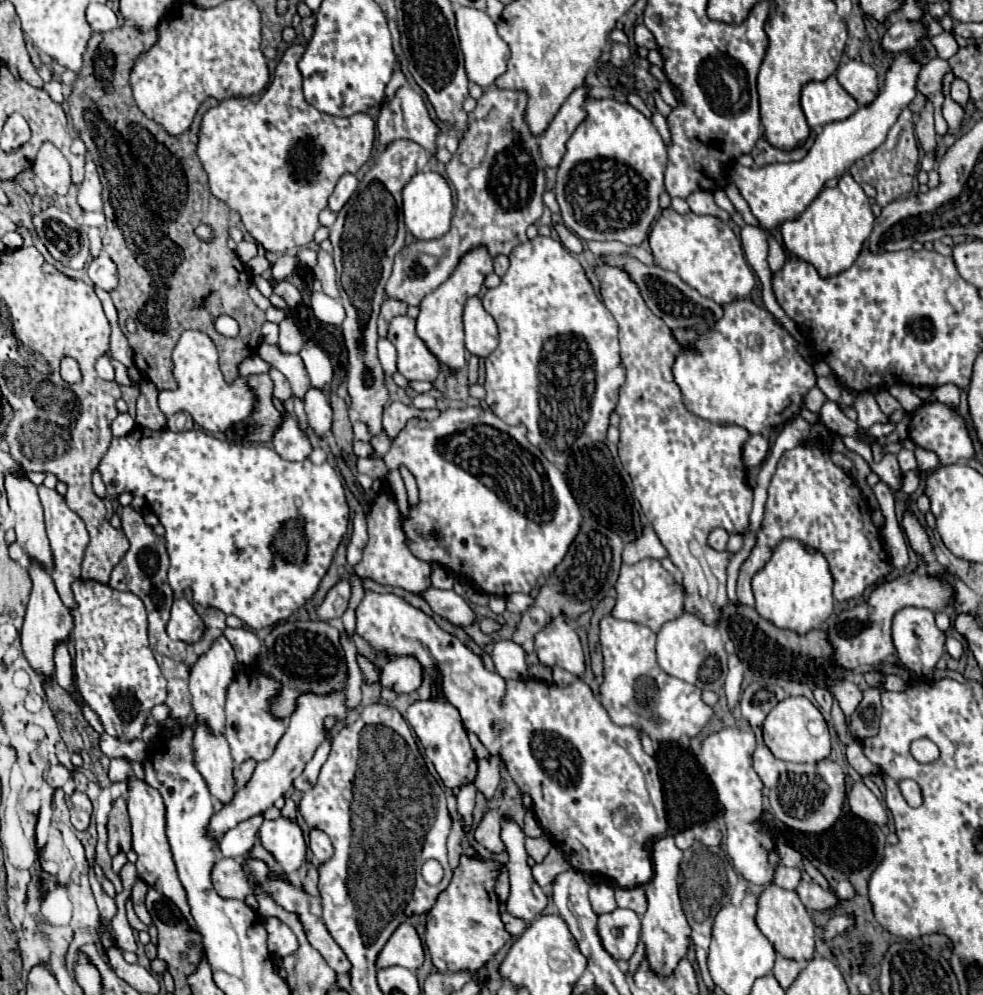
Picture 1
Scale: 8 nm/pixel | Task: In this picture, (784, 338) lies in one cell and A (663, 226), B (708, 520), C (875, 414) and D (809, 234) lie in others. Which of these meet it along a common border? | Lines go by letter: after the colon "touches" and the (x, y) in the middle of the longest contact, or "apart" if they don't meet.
A: touches (734, 300)
B: touches (693, 412)
C: apart
D: apart

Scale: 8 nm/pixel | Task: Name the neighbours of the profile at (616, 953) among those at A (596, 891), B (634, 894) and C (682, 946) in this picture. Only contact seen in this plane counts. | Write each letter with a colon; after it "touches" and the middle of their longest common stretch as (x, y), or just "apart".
A: touches (607, 911)
B: touches (630, 909)
C: touches (640, 928)

